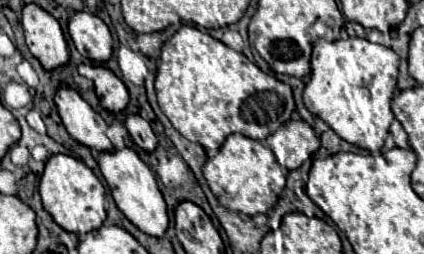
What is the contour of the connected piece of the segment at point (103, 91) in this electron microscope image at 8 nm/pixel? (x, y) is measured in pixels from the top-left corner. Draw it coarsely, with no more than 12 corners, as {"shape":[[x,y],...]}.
{"shape":[[81,64],[107,112],[127,108],[129,92],[109,68]]}

